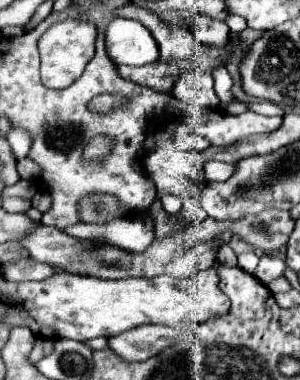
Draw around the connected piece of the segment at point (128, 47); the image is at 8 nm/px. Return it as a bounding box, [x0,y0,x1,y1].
[106,17,160,65]

